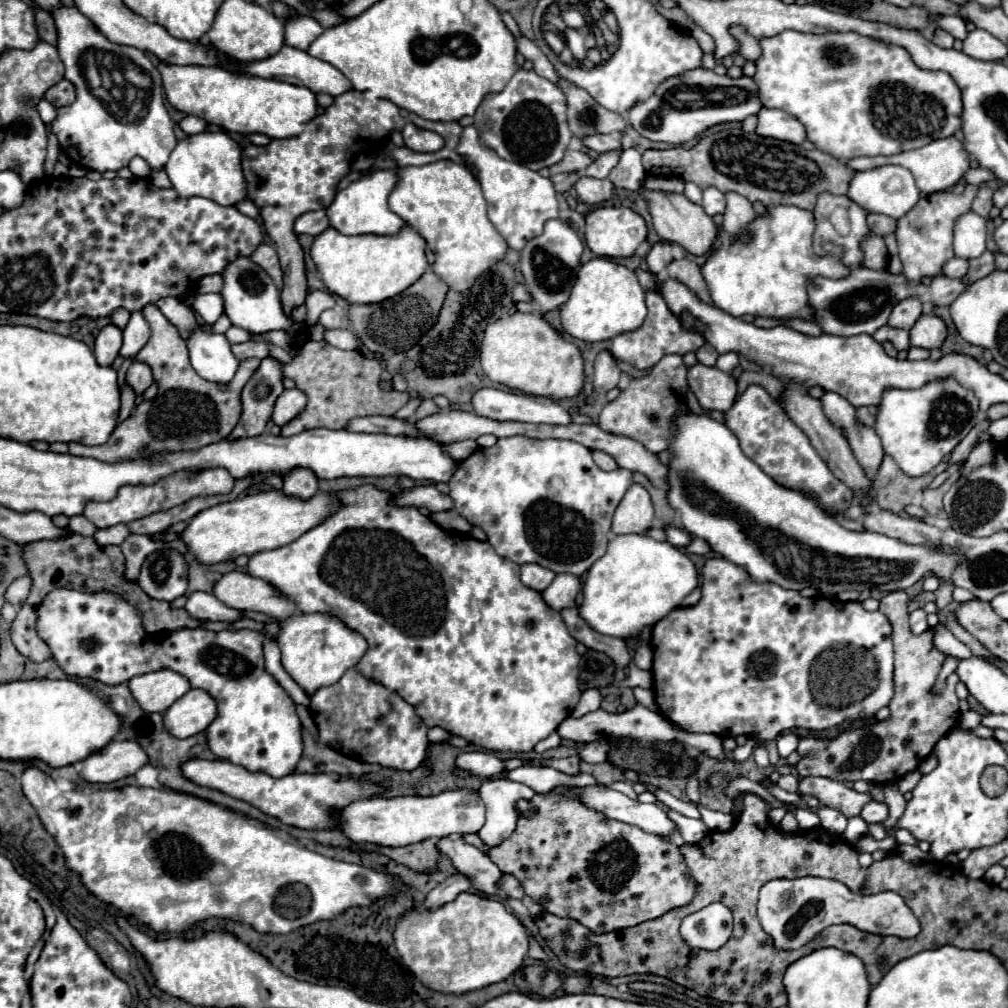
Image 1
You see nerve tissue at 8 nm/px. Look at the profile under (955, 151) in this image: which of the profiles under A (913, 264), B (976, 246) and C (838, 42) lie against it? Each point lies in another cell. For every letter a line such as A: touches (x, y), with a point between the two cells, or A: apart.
A: touches (935, 191)
B: apart
C: touches (901, 151)

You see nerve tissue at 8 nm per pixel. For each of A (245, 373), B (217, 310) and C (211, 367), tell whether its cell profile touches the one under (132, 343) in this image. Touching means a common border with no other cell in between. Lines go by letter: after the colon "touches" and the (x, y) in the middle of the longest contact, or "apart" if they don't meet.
A: touches (149, 330)
B: apart
C: apart

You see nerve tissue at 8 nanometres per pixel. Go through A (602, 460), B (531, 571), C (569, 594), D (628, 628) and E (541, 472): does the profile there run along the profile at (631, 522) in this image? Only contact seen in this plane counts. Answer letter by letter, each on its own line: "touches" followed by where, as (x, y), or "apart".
A: apart
B: apart
C: apart
D: touches (630, 533)
E: touches (616, 508)

